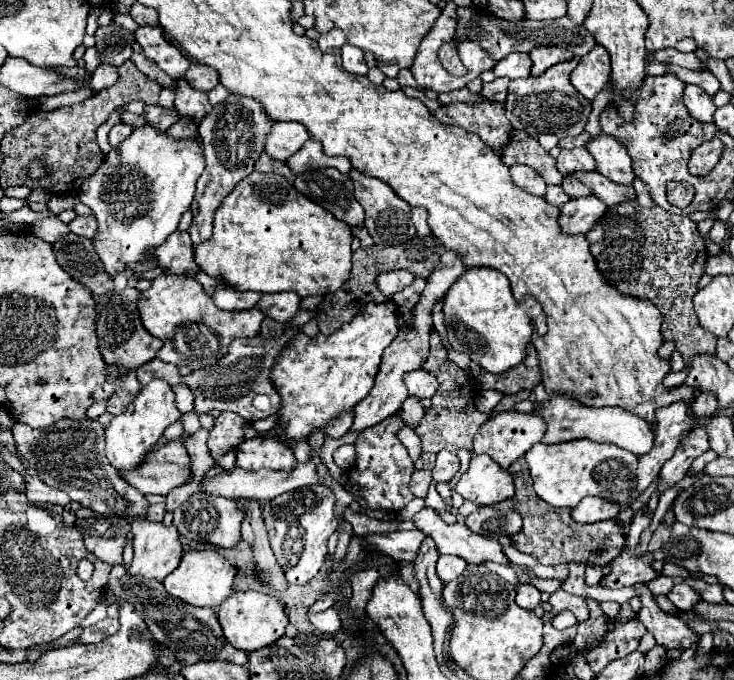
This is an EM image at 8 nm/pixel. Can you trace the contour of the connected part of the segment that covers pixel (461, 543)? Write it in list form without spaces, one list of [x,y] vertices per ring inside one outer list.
[[[422,508],[410,520],[414,522],[416,530],[434,538],[440,554],[464,558],[468,564],[510,564],[510,560],[502,552],[502,546],[496,540],[470,532],[466,524],[446,524],[432,508]]]

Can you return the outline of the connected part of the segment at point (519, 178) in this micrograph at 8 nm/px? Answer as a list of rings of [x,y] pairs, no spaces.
[[[512,166],[510,174],[512,174],[514,184],[520,186],[522,190],[526,190],[534,196],[544,196],[546,194],[546,182],[540,178],[540,174],[530,170],[528,166]]]

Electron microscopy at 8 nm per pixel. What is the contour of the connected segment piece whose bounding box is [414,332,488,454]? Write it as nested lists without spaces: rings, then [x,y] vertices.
[[[432,332],[430,356],[424,362],[424,370],[438,378],[440,388],[432,396],[432,406],[426,410],[426,416],[414,428],[418,438],[422,440],[422,450],[424,452],[432,452],[432,454],[438,454],[444,448],[452,450],[454,454],[456,454],[458,448],[470,450],[472,448],[472,438],[474,438],[476,430],[488,420],[488,416],[478,412],[476,406],[474,406],[474,390],[478,390],[476,382],[464,370],[460,370],[456,364],[452,364],[446,354],[448,352],[446,352],[446,348],[440,342],[438,332]]]

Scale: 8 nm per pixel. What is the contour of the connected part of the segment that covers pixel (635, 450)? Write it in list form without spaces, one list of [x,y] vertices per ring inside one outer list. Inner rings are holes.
[[[552,396],[552,400],[540,402],[534,412],[542,416],[546,422],[546,434],[542,438],[544,444],[560,444],[560,442],[588,438],[594,442],[610,442],[636,456],[642,456],[652,448],[654,442],[652,426],[622,408],[588,408],[568,396]]]

